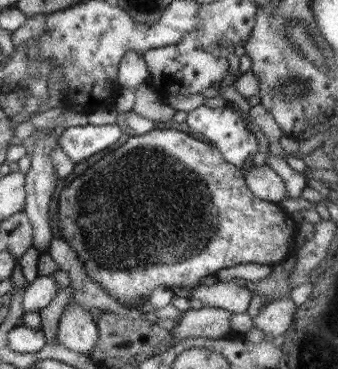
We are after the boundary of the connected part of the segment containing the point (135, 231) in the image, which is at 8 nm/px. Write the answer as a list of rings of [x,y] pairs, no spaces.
[[[152,129],[143,135],[133,135],[125,141],[121,147],[112,153],[105,155],[85,173],[75,178],[72,183],[65,186],[59,197],[58,226],[63,234],[63,239],[78,254],[84,264],[88,276],[95,279],[101,286],[107,289],[107,295],[117,298],[126,304],[134,304],[135,307],[147,299],[153,289],[157,287],[199,286],[199,282],[205,276],[215,276],[222,268],[231,268],[238,264],[264,264],[274,265],[279,263],[294,250],[294,236],[297,234],[297,226],[290,214],[281,209],[280,204],[261,200],[255,197],[249,188],[240,169],[229,164],[223,155],[215,147],[195,139],[188,133],[177,129]]]

